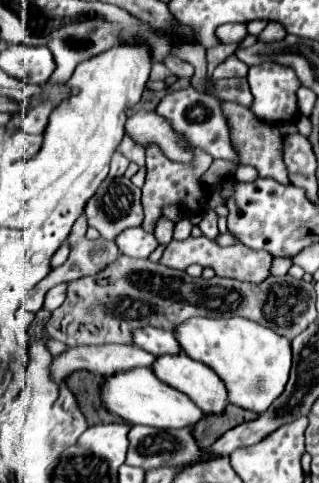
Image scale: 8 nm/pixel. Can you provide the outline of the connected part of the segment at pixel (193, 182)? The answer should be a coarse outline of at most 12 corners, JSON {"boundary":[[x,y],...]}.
{"boundary":[[146,148],[144,222],[154,232],[166,206],[204,214],[208,190],[200,178],[212,156],[192,150],[192,162]]}

